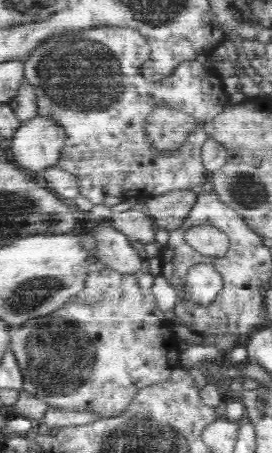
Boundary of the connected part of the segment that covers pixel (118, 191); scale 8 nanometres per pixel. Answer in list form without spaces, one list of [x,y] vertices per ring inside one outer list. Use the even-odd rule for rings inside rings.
[[[103,26],[54,35],[31,50],[22,60],[23,77],[35,88],[37,115],[54,118],[66,135],[56,165],[77,178],[79,194],[96,206],[106,204],[109,195],[110,198],[124,200],[130,198],[147,200],[172,190],[192,189],[202,184],[204,180],[206,170],[201,159],[201,148],[209,138],[202,126],[225,109],[230,103],[230,95],[224,91],[222,78],[216,69],[205,68],[196,60],[182,62],[177,66],[178,70],[174,70],[174,74],[158,82],[147,80],[141,73],[141,66],[149,59],[150,53],[150,44],[137,30]],[[160,104],[181,110],[199,124],[190,130],[177,151],[160,153],[146,137],[144,129],[146,118]]]

